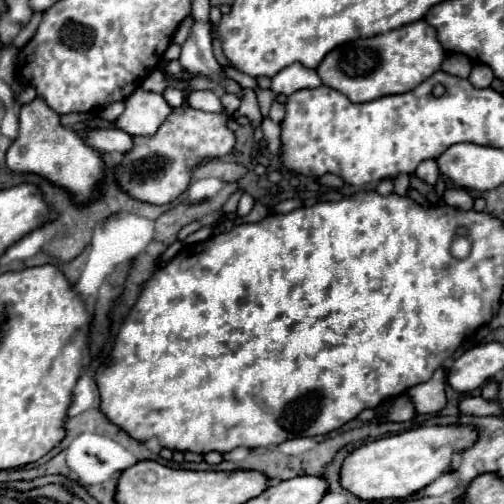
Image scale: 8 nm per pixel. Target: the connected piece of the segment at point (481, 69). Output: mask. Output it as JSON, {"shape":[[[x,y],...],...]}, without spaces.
{"shape":[[[475,65],[471,69],[471,75],[469,75],[469,81],[475,85],[475,87],[489,87],[491,81],[493,81],[493,71],[487,67],[487,65]]]}

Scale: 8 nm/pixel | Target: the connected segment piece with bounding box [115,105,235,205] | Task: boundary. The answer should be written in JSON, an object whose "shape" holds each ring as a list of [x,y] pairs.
{"shape":[[[187,105],[173,109],[153,137],[133,137],[133,141],[133,151],[129,151],[125,161],[115,167],[119,183],[139,201],[165,205],[187,189],[193,165],[229,153],[235,145],[235,135],[227,127],[227,113],[205,113]]]}

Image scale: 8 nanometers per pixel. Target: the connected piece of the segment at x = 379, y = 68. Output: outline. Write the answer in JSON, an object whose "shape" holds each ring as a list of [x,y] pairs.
{"shape":[[[421,19],[389,33],[357,39],[333,49],[317,67],[317,75],[323,85],[341,91],[351,103],[367,103],[383,95],[397,95],[415,89],[439,71],[443,59],[445,51],[437,41],[435,29]]]}

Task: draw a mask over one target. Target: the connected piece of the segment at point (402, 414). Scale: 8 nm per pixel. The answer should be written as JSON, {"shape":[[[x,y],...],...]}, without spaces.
{"shape":[[[403,395],[393,401],[393,405],[391,405],[389,413],[387,413],[387,419],[389,421],[409,421],[413,417],[415,417],[415,409],[409,403],[409,399],[403,397]]]}

